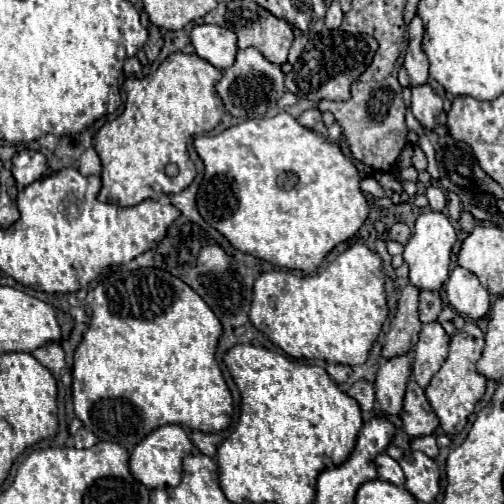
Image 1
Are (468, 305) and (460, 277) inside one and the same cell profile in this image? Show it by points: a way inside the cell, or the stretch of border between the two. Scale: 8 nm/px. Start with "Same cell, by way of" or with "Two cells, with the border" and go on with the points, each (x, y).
Same cell, by way of (465, 291)

